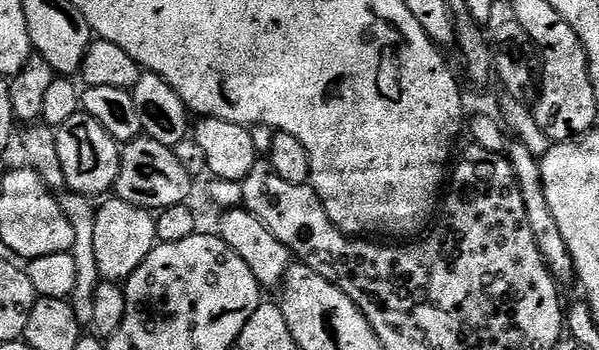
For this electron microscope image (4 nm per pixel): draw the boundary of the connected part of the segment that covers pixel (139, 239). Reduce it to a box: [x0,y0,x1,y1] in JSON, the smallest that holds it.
[96,196,158,284]

